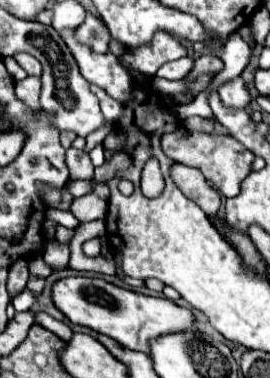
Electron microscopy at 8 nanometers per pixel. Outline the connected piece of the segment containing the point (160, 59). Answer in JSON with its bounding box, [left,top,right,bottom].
[122,32,186,78]

